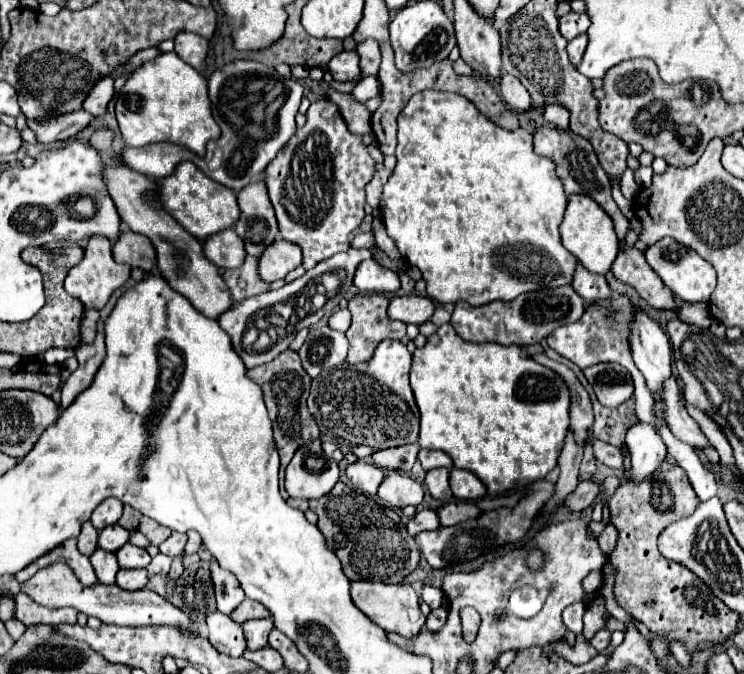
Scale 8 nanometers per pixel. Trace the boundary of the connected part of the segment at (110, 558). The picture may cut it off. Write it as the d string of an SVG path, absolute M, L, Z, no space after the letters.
M96 548L90 556L90 562L94 566L94 572L96 572L96 578L100 584L114 584L116 582L116 572L120 570L120 566L118 566L114 552L106 552L106 550Z

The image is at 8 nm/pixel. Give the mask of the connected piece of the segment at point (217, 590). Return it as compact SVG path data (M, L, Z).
M214 560L210 562L210 574L214 584L214 594L216 594L216 608L218 612L230 614L246 598L244 590L240 588L234 574L228 570L222 570Z

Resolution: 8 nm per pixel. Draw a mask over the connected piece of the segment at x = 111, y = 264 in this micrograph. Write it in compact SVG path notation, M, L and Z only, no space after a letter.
M92 236L88 240L88 246L84 248L84 258L80 260L80 264L76 264L68 272L64 288L66 288L68 294L78 298L86 308L100 310L100 308L106 306L112 292L116 288L120 288L128 278L130 278L130 266L114 262L114 258L112 258L112 242L108 238L102 238L102 236Z

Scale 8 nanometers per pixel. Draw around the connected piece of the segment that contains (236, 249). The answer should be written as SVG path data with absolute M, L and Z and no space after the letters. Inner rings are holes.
M232 228L210 236L204 242L204 254L218 268L238 268L246 258L244 242L234 234Z

